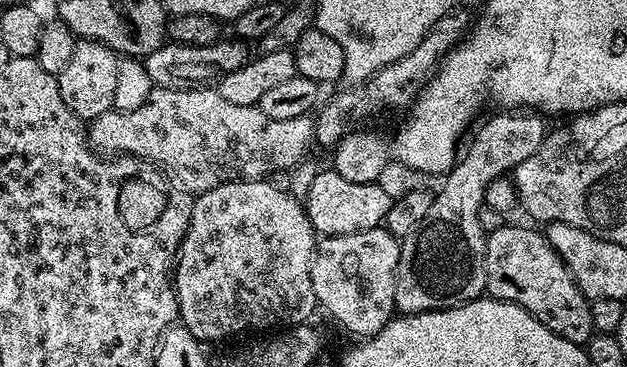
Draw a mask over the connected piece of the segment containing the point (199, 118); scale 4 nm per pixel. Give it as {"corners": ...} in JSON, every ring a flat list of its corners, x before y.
{"corners":[[155,87,148,96,147,101,141,107,137,107,137,111,123,113,120,109,113,107,105,115,97,115,95,120,90,122,86,134,89,144,91,148,95,150,96,154,146,158,146,160,155,162,160,169,170,174,186,192,192,195,198,195,209,191,213,187,223,185,226,181,258,181,260,179,270,178,272,176,270,173,273,172,274,169,293,168,307,153,307,123,309,123,307,117,298,117,297,119,269,119,269,115,262,113,258,105,229,103,221,94,211,87,185,90,169,90]]}

